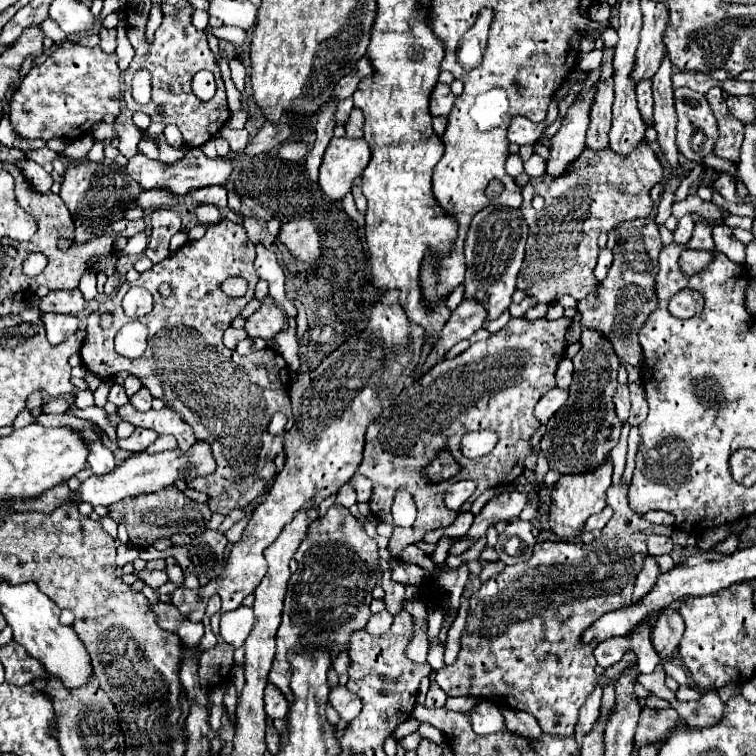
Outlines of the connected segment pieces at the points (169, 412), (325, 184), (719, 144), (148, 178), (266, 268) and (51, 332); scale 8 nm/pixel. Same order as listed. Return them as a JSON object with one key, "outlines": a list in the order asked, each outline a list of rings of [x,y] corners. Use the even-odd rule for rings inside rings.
{"outlines":[[[[128,403],[128,405],[124,405],[124,407],[118,409],[118,415],[120,415],[124,421],[132,423],[132,425],[146,427],[146,429],[154,429],[158,435],[168,435],[168,433],[174,435],[176,441],[178,441],[178,447],[180,447],[182,451],[190,449],[190,447],[194,445],[194,441],[196,441],[196,437],[194,437],[194,433],[192,433],[192,427],[188,427],[186,421],[184,421],[174,409],[164,407],[164,409],[160,409],[160,411],[150,409],[150,411],[146,411],[146,413],[142,413],[142,411],[136,411],[136,409]]],[[[340,137],[340,139],[332,139],[326,153],[326,157],[322,159],[322,165],[320,165],[320,187],[322,191],[330,197],[330,199],[342,199],[354,185],[354,181],[358,177],[362,177],[362,171],[364,167],[368,165],[370,161],[370,149],[368,149],[368,143],[364,139],[346,139],[346,137]]],[[[710,89],[706,93],[706,99],[714,111],[714,117],[718,121],[718,129],[720,129],[720,137],[716,141],[714,153],[722,159],[740,161],[740,147],[742,147],[742,139],[744,139],[744,129],[742,129],[742,121],[734,119],[726,107],[726,99],[722,97],[722,89]]],[[[198,147],[196,149],[190,149],[182,159],[178,159],[176,163],[172,165],[164,165],[160,161],[154,161],[154,159],[148,159],[144,153],[136,153],[126,169],[130,173],[130,177],[134,181],[138,181],[142,185],[142,189],[156,189],[156,187],[164,187],[168,191],[172,191],[174,195],[184,195],[186,191],[190,189],[198,189],[198,187],[206,187],[206,185],[226,185],[230,173],[232,173],[232,167],[234,167],[234,161],[230,157],[216,157],[216,159],[210,159],[206,157]]],[[[262,243],[256,245],[256,273],[260,279],[268,281],[270,285],[270,297],[276,299],[286,315],[290,319],[296,317],[296,307],[284,297],[284,273],[282,273],[282,267],[278,265],[278,259],[276,259],[276,253],[266,249]]],[[[46,313],[46,315],[42,315],[42,321],[46,327],[46,337],[48,337],[50,345],[58,345],[78,331],[78,319],[74,315]]]]}

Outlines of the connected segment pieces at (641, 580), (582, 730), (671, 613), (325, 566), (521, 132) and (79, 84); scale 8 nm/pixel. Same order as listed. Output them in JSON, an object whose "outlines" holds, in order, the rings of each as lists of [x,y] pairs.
{"outlines":[[[[646,557],[644,567],[642,567],[642,571],[638,573],[638,579],[636,579],[636,587],[634,587],[634,595],[632,595],[634,599],[632,601],[638,601],[640,597],[644,597],[644,593],[650,593],[650,589],[656,583],[658,575],[660,575],[660,569],[658,569],[656,561],[652,557]]],[[[596,687],[592,691],[592,695],[588,697],[588,701],[580,709],[580,719],[578,719],[576,731],[574,731],[576,739],[582,739],[584,735],[588,735],[592,731],[592,727],[600,715],[600,699],[602,699],[602,689]]],[[[670,607],[664,609],[664,613],[658,615],[658,619],[652,627],[652,633],[650,633],[654,651],[664,659],[672,657],[678,649],[682,633],[684,633],[684,621],[682,621],[680,613]]],[[[332,505],[328,513],[308,527],[308,537],[300,543],[296,555],[298,571],[290,577],[282,623],[276,633],[276,657],[268,683],[278,687],[292,705],[288,653],[300,647],[326,649],[332,661],[348,647],[354,631],[362,631],[370,619],[370,575],[378,567],[378,545],[366,535],[364,525],[342,505]]],[[[512,117],[512,123],[508,127],[508,141],[516,143],[516,145],[532,145],[538,143],[542,137],[542,131],[548,127],[546,121],[542,123],[532,123],[526,117]]],[[[64,43],[56,53],[52,53],[44,63],[30,69],[30,73],[22,79],[18,91],[10,101],[10,121],[14,131],[22,139],[66,139],[74,141],[104,119],[104,115],[118,115],[120,113],[120,75],[118,57],[116,53],[104,53],[100,47],[84,47],[76,43]]]]}

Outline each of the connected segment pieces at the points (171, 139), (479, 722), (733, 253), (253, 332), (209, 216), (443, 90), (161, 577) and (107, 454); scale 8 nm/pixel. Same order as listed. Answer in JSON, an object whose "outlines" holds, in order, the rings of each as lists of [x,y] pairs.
{"outlines":[[[[166,125],[166,129],[164,129],[164,137],[166,137],[166,141],[168,141],[168,145],[172,145],[174,149],[182,149],[182,135],[180,135],[180,131],[176,129],[176,125]]],[[[490,701],[478,703],[474,707],[474,711],[470,713],[470,717],[472,717],[472,729],[480,735],[504,733],[506,731],[506,723],[504,723],[500,709],[496,705],[492,705]]],[[[716,223],[712,229],[712,239],[716,243],[716,251],[728,255],[734,263],[744,263],[744,245],[734,237],[732,229],[726,223]]],[[[262,303],[248,319],[246,319],[246,333],[250,337],[262,337],[270,341],[276,333],[280,333],[286,325],[284,311],[274,303]]],[[[198,205],[196,207],[196,217],[202,225],[214,225],[216,221],[222,219],[220,211],[214,205]]],[[[438,83],[430,97],[430,113],[432,115],[448,115],[452,105],[454,105],[454,93],[450,91],[448,85]]],[[[140,571],[138,573],[140,579],[146,581],[146,585],[150,585],[152,589],[158,589],[160,585],[168,583],[168,577],[166,577],[166,571]]],[[[100,441],[90,443],[90,455],[88,455],[88,467],[94,471],[94,475],[106,475],[116,467],[114,453],[104,447]]]]}

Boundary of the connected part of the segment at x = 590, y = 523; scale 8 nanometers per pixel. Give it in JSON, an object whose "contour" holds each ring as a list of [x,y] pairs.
{"contour":[[[606,507],[606,509],[604,509],[602,513],[598,513],[598,515],[588,517],[588,521],[584,523],[582,533],[584,533],[584,531],[594,531],[594,529],[604,529],[606,523],[610,521],[610,517],[612,517],[612,509],[610,509],[610,507]]]}

